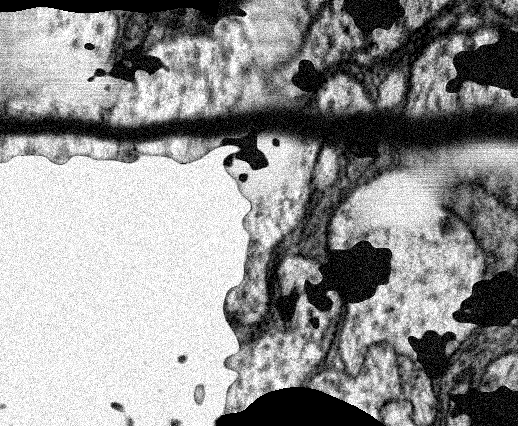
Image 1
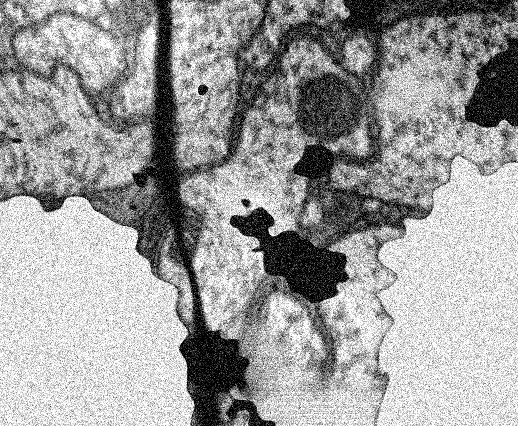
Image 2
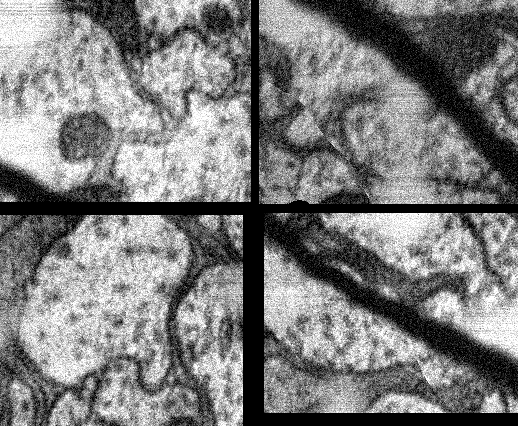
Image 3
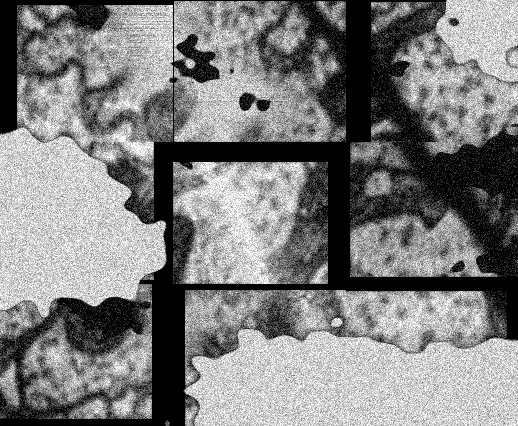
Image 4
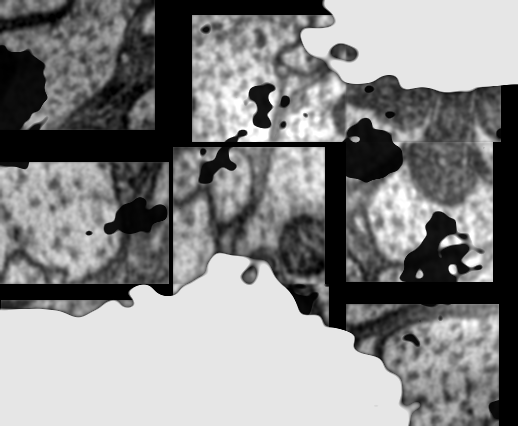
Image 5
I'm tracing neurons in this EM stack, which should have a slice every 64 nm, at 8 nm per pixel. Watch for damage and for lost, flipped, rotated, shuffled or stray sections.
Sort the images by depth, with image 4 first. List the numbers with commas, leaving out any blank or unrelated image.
4, 5, 2, 1, 3

